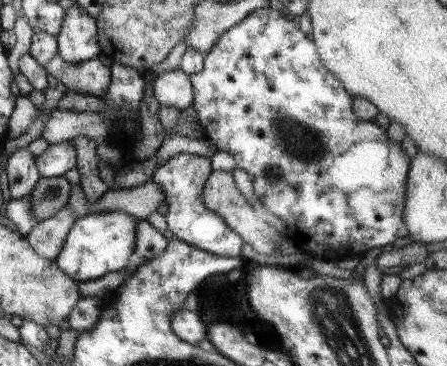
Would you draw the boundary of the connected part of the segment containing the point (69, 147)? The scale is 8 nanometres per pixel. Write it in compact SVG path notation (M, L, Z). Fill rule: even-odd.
M71 140L50 144L43 152L36 152L36 164L43 178L64 176L76 163L75 144Z

